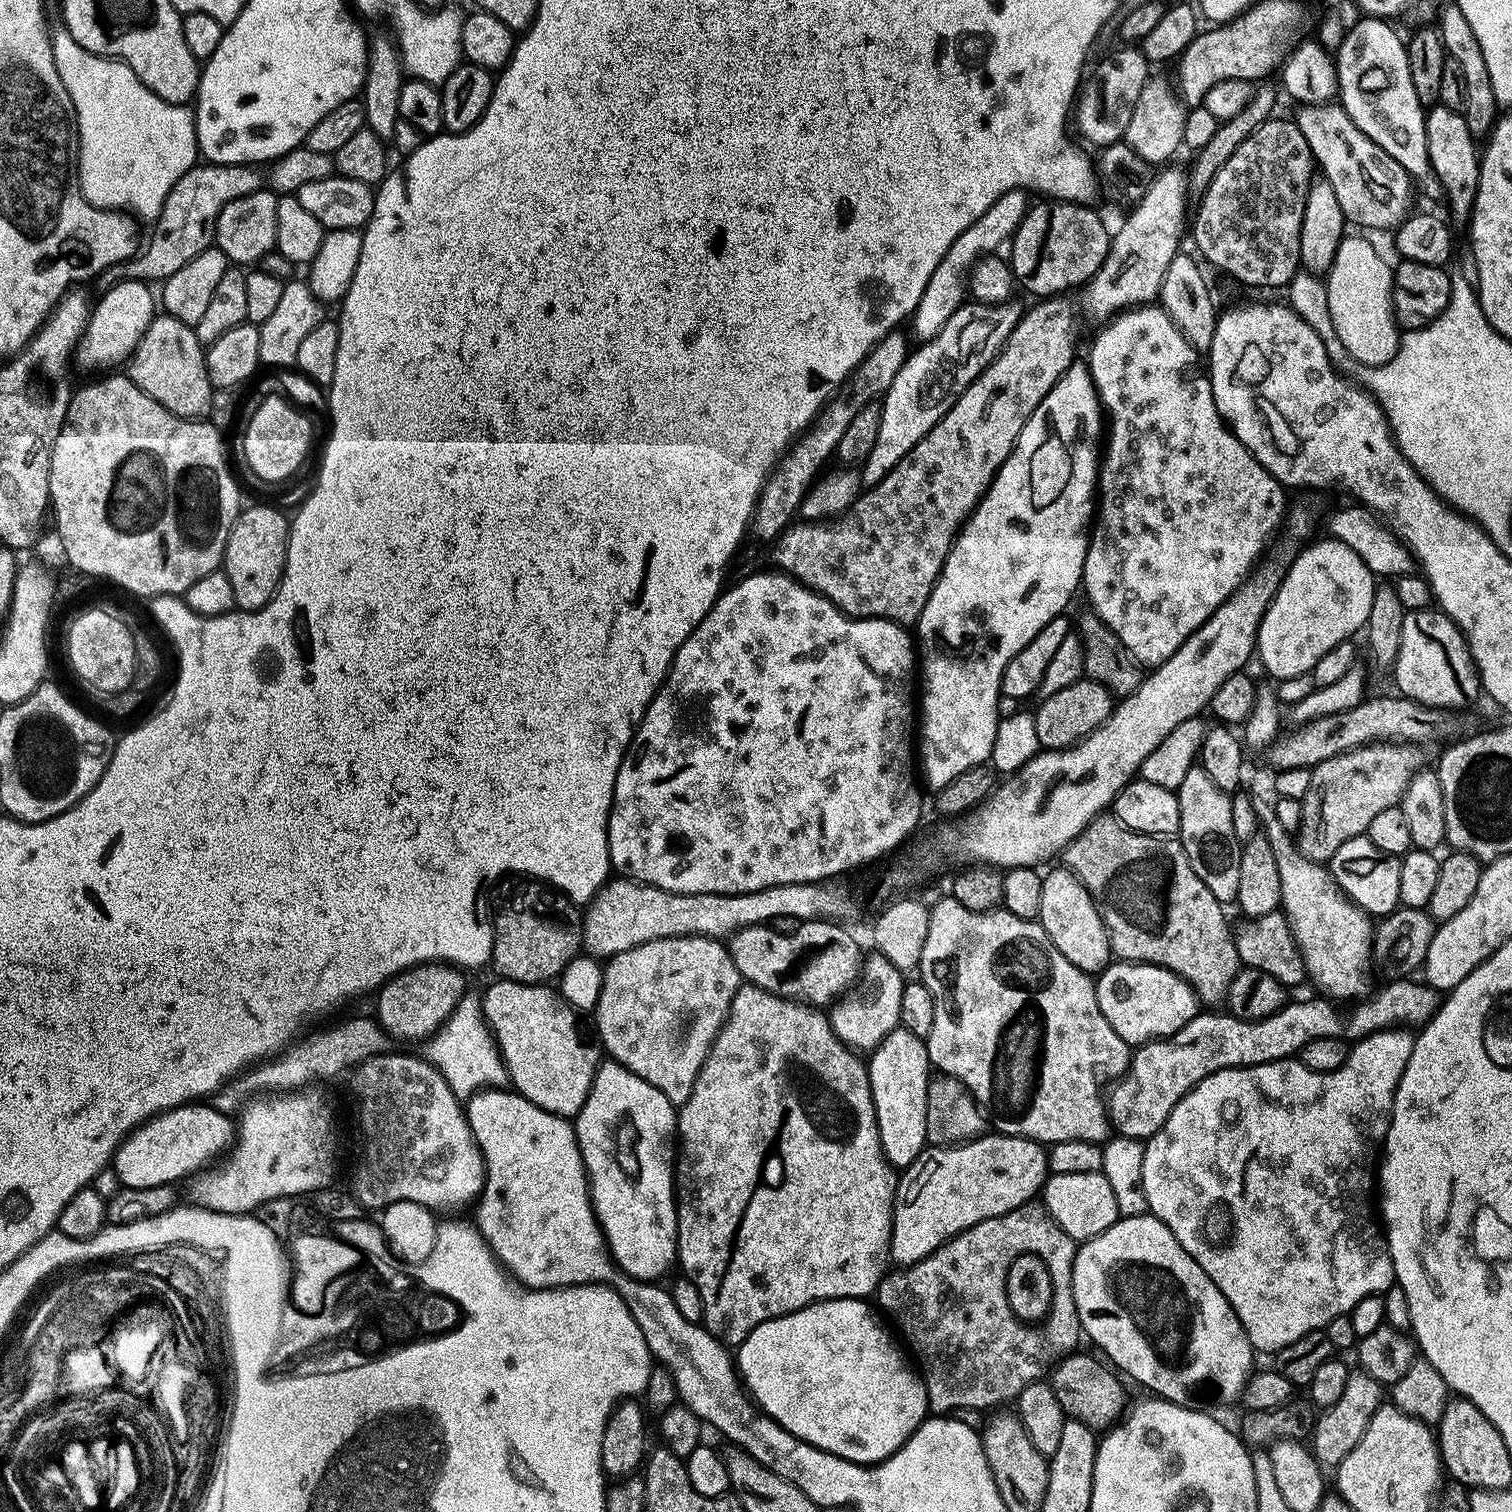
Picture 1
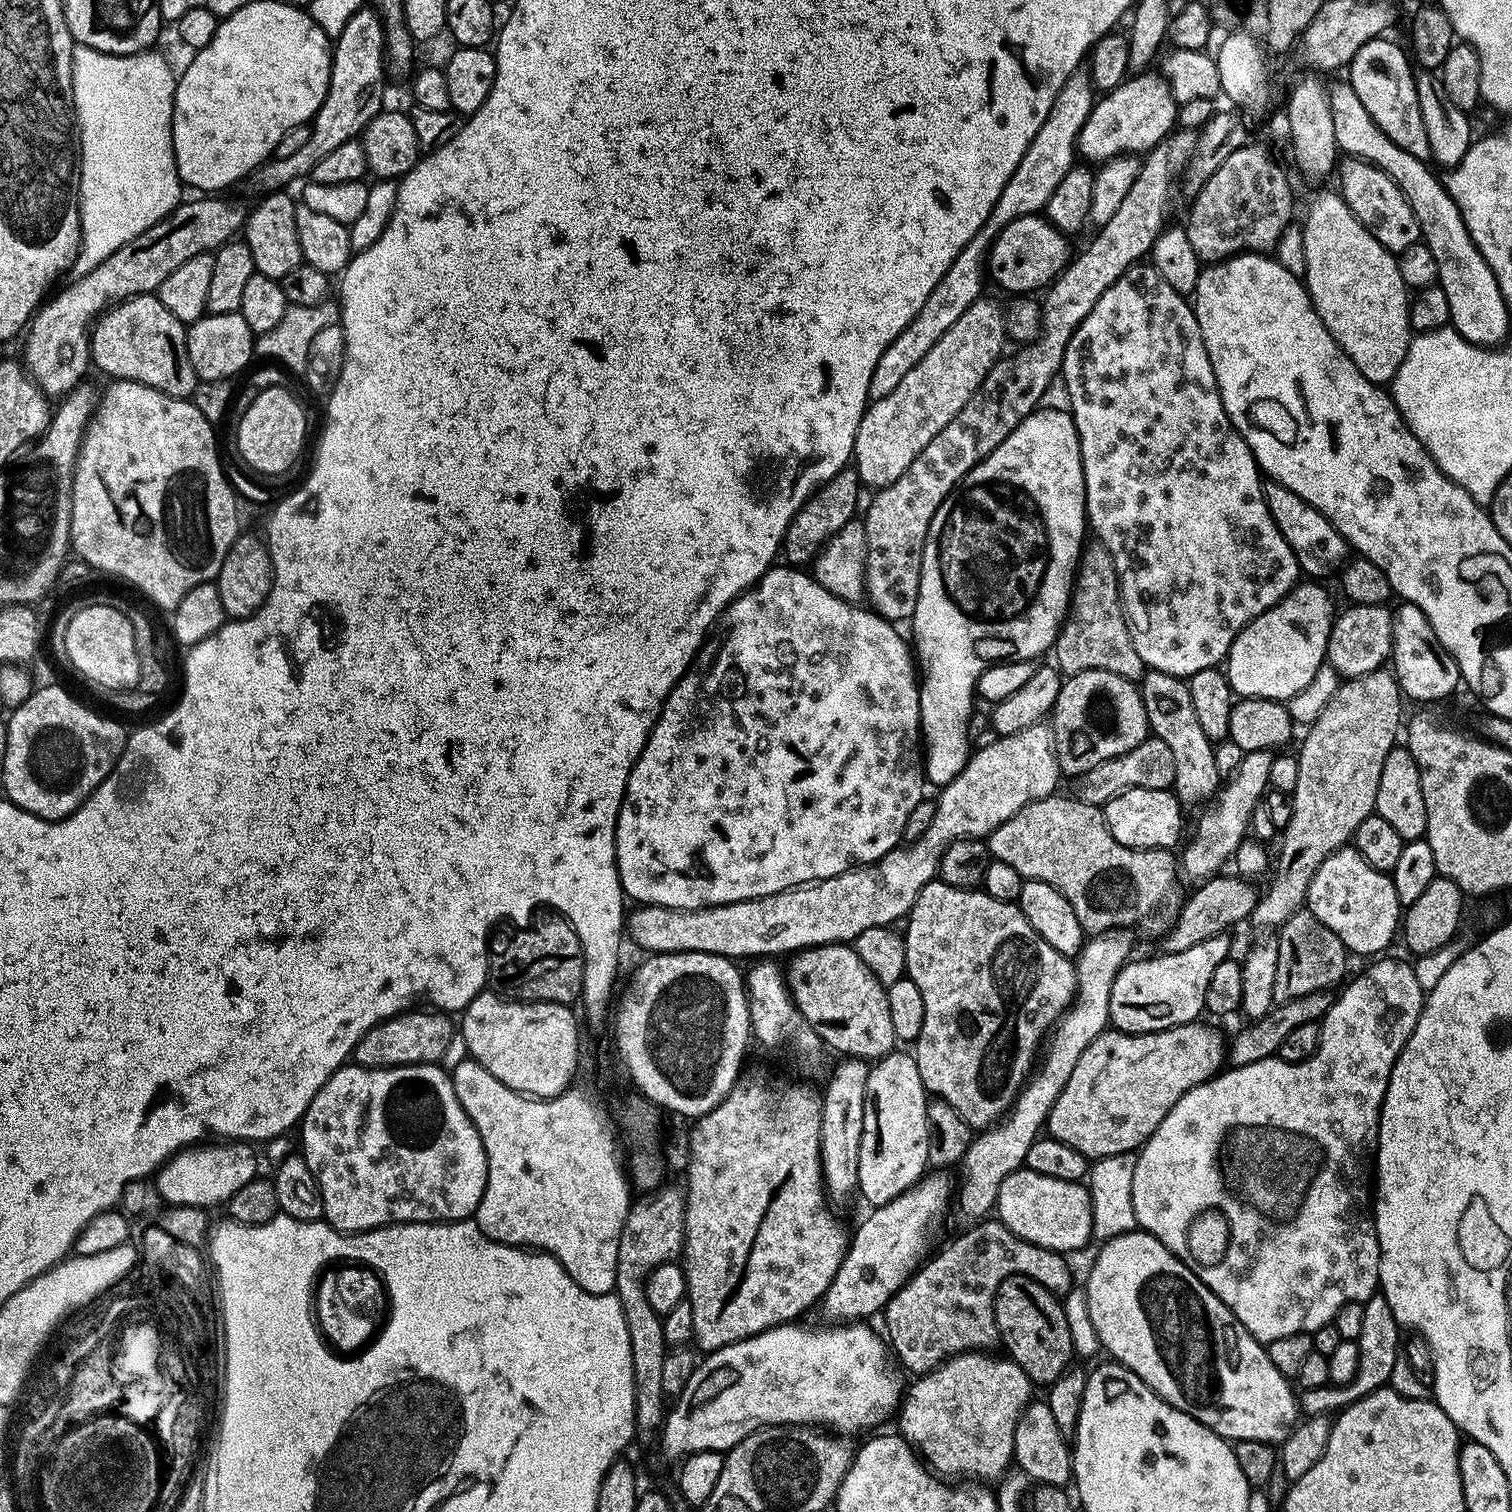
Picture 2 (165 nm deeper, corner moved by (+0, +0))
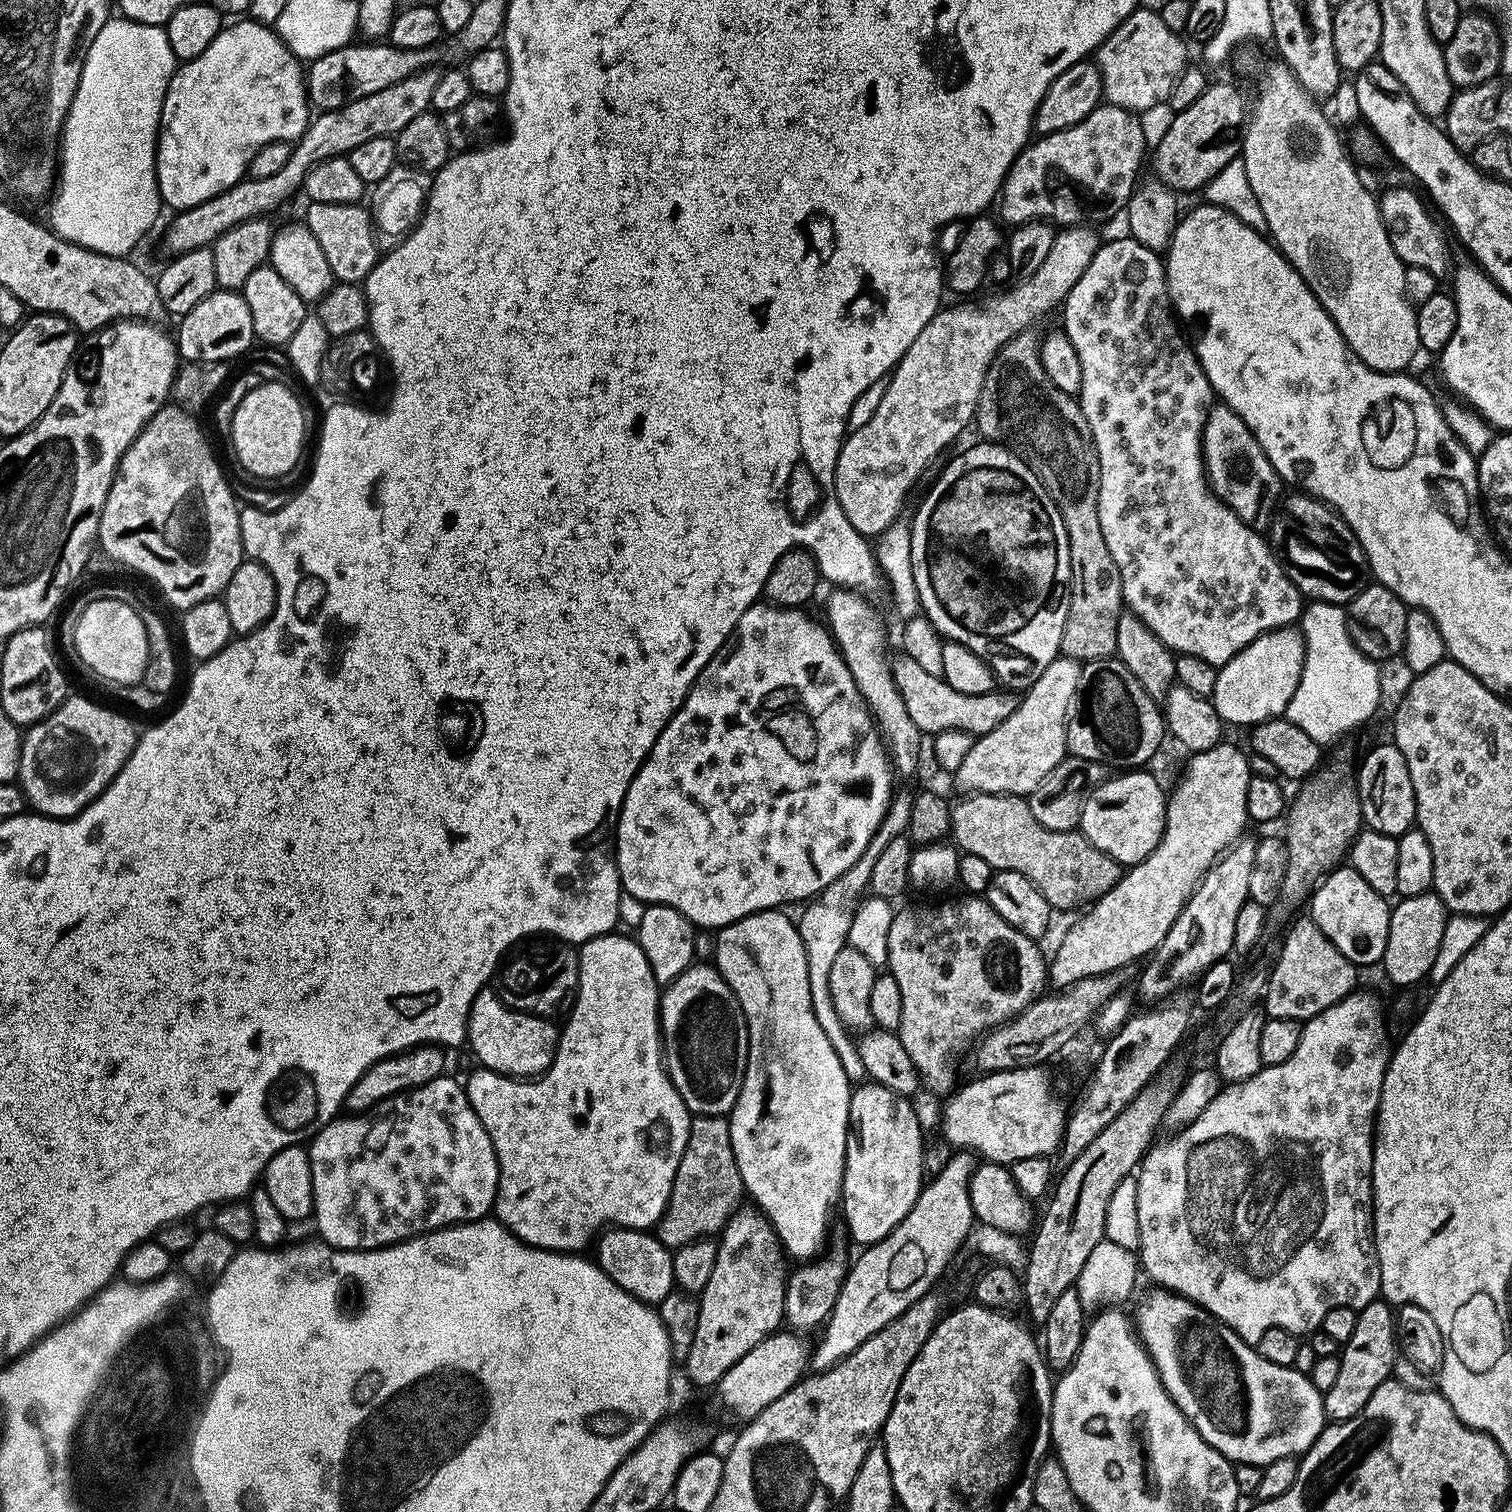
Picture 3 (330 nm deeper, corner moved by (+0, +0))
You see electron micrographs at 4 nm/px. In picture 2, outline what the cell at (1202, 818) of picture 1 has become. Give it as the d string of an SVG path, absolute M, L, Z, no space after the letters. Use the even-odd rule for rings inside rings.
M1148 670L1145 671L1143 680L1139 681L1138 687L1142 702L1146 706L1146 718L1151 735L1155 739L1166 742L1166 746L1170 746L1170 755L1174 757L1174 778L1176 779L1174 791L1179 796L1181 805L1200 804L1208 799L1211 801L1222 787L1222 777L1215 766L1213 741L1208 740L1206 734L1202 734L1202 725L1198 723L1198 717L1194 715L1194 706L1190 702L1190 690L1187 683L1181 677Z

